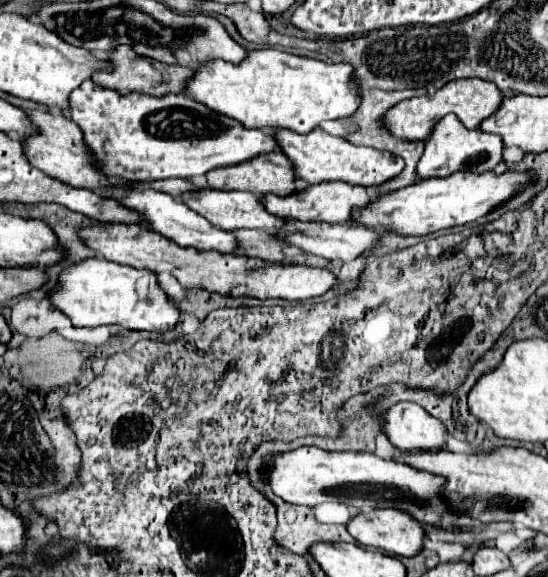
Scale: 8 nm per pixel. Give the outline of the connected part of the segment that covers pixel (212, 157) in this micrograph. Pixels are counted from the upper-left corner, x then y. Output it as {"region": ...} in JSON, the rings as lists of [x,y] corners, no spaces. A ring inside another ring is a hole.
{"region":[[[93,81],[81,83],[69,95],[69,117],[81,127],[85,147],[91,151],[97,167],[101,167],[103,175],[117,175],[125,181],[155,181],[155,179],[169,179],[169,177],[199,177],[215,167],[235,165],[247,161],[255,155],[275,151],[275,139],[259,129],[245,129],[239,121],[229,119],[225,115],[213,113],[205,105],[197,103],[189,95],[163,95],[163,99],[141,95],[133,91],[133,95],[119,95],[119,91],[109,91],[109,87],[95,85]]]}

